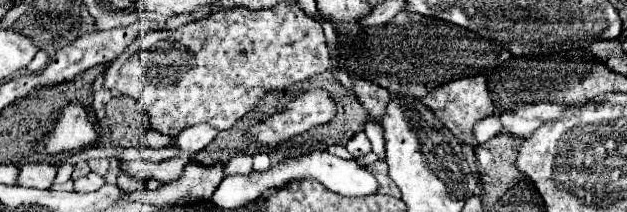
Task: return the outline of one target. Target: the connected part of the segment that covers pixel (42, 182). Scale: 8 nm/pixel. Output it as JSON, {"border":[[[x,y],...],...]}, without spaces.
{"border":[[[46,163],[22,165],[18,185],[34,187],[34,189],[50,189],[52,183],[54,183],[56,173],[58,173],[56,165],[46,165]]]}

